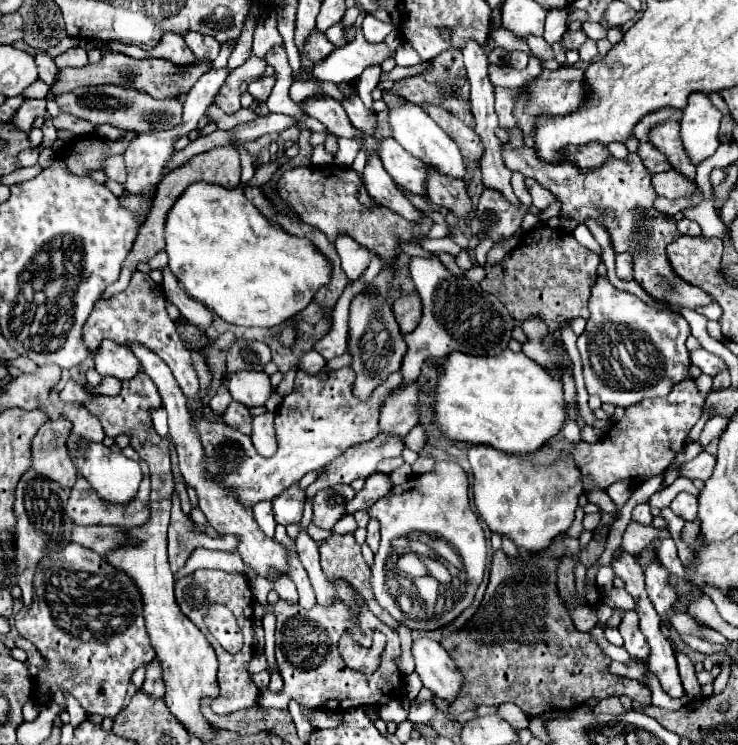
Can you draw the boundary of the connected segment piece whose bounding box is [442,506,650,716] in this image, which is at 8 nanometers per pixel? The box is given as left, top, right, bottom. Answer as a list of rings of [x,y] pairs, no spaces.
[[[576,508],[576,518],[568,532],[554,538],[552,546],[540,550],[540,552],[526,552],[526,556],[508,558],[504,550],[496,550],[492,556],[492,568],[490,568],[490,582],[486,588],[486,594],[482,598],[480,608],[458,632],[452,632],[444,636],[442,646],[450,652],[450,658],[456,662],[464,676],[464,684],[460,690],[460,696],[452,702],[450,714],[460,714],[464,710],[474,710],[480,704],[496,706],[502,702],[512,702],[520,710],[528,712],[528,716],[538,716],[544,712],[548,704],[556,708],[576,708],[582,706],[588,700],[604,700],[604,698],[622,698],[628,696],[634,702],[640,702],[642,706],[650,704],[650,690],[642,686],[636,680],[626,680],[622,676],[612,676],[608,672],[610,658],[598,648],[598,644],[590,638],[590,634],[580,634],[564,604],[560,604],[560,596],[556,596],[556,564],[560,564],[560,556],[568,552],[564,546],[564,538],[578,538],[582,528],[584,510]]]

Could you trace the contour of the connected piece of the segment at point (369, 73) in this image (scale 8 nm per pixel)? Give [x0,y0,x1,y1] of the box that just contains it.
[358,66,382,114]

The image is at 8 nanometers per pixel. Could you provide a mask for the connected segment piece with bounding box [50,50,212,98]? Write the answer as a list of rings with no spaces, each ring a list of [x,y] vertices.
[[[104,52],[98,64],[86,64],[84,68],[64,68],[58,72],[56,82],[50,86],[52,94],[64,94],[70,92],[78,86],[96,86],[96,84],[118,84],[124,88],[134,88],[134,90],[144,90],[146,94],[150,94],[152,98],[172,98],[178,94],[184,94],[192,88],[192,84],[196,84],[196,80],[208,72],[212,68],[210,60],[196,60],[196,64],[192,64],[192,68],[176,68],[176,64],[168,64],[168,60],[160,60],[160,58],[144,58],[144,60],[136,60],[130,58],[126,54],[118,54],[118,52]]]

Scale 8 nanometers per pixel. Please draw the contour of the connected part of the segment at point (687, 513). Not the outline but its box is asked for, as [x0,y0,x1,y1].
[670,492,698,520]

